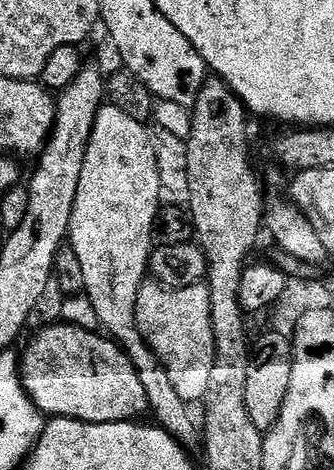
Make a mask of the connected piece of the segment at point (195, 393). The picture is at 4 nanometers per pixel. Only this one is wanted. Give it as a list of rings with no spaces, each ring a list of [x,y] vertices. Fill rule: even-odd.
[[[147,281],[139,291],[138,309],[140,330],[167,368],[177,393],[188,405],[195,405],[198,399],[199,402],[206,400],[215,360],[210,287],[200,285],[172,289],[162,283]]]

